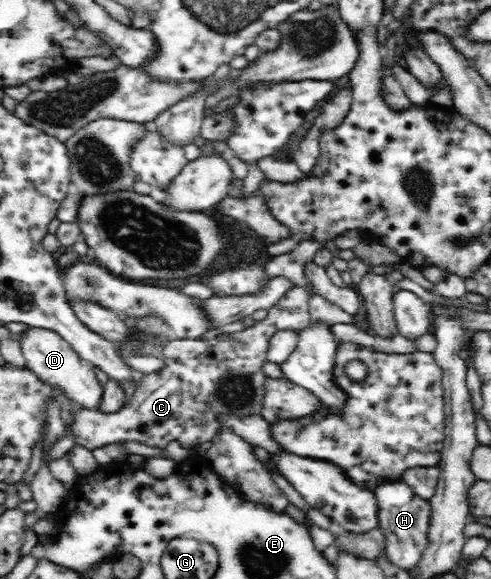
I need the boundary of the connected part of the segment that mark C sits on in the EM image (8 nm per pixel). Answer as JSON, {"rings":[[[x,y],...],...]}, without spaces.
{"rings":[[[293,283],[272,307],[267,308],[262,320],[253,319],[249,327],[229,334],[226,340],[211,343],[199,339],[172,339],[162,350],[166,368],[145,375],[128,404],[112,414],[82,407],[72,409],[74,421],[65,434],[72,435],[76,444],[90,451],[126,440],[162,450],[172,441],[191,450],[212,441],[222,425],[215,419],[216,413],[260,414],[266,376],[262,364],[267,360],[268,340],[276,329],[292,327],[302,332],[311,324],[309,298],[304,285]]]}

